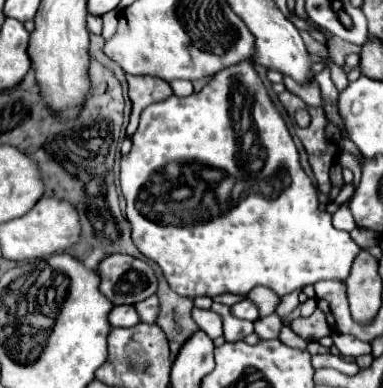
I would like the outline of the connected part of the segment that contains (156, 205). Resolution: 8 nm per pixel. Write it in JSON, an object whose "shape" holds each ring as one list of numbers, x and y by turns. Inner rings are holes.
{"shape":[[245,59,245,61,241,61,237,65,231,65,231,67,225,67,225,69,217,71,199,93,193,93,189,97,175,97,173,95,173,97,169,97,169,101,159,101,157,105,149,105,149,109,145,109,145,113,141,113,139,129,133,135,131,151,121,157,119,181,121,181,123,197,127,201,127,211,125,213,127,213,127,219,131,223,131,229,133,229,133,243,137,245,137,249,147,259,155,261,161,267,169,287,181,297,195,299,199,295,215,297,215,295,221,295,221,293,245,295,255,285,269,287,271,291,275,291,281,297,281,295,299,291,305,285,315,285,321,279,345,281,349,277,353,259,363,251,351,239,351,235,347,231,339,231,339,229,333,227,331,213,319,209,317,189,313,187,313,183,305,175,305,171,301,169,299,153,297,153,293,137,291,137,291,133,287,129,287,123,285,123,283,115,279,113,279,109,275,107,275,103,271,101,271,97,267,93,267,87,263,85,261,77,257,75,251,59]]}

